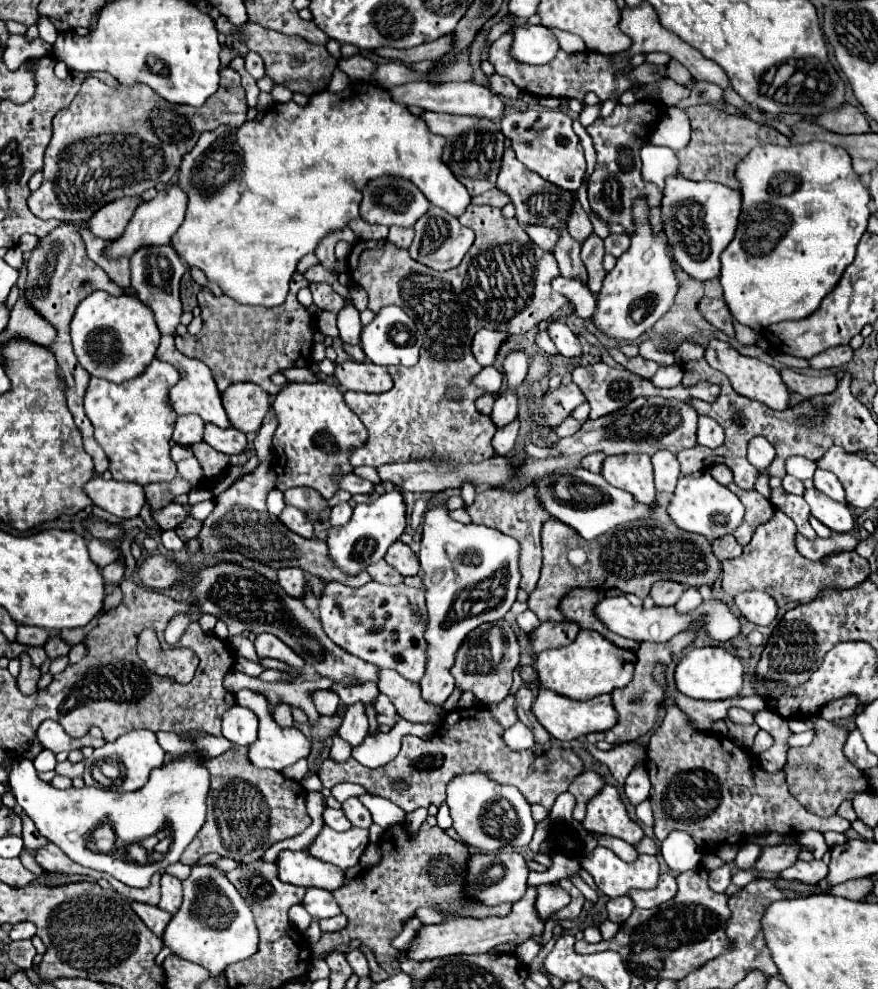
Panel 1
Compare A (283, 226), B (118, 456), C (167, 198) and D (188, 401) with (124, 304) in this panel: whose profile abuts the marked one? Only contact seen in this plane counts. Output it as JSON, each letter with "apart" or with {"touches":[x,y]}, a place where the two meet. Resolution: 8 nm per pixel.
{"A":"apart","B":{"touches":[126,379]},"C":"apart","D":{"touches":[158,345]}}

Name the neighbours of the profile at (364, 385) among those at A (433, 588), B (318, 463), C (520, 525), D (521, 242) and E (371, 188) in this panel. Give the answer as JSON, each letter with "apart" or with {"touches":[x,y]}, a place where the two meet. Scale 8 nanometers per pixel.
{"A":"apart","B":{"touches":[339,388]},"C":"apart","D":{"touches":[375,393]},"E":"apart"}

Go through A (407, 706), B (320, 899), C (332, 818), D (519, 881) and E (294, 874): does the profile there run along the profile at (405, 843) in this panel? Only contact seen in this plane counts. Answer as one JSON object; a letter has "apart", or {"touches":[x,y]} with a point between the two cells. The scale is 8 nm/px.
{"A":"apart","B":{"touches":[336,902]},"C":"apart","D":{"touches":[473,898]},"E":{"touches":[340,887]}}

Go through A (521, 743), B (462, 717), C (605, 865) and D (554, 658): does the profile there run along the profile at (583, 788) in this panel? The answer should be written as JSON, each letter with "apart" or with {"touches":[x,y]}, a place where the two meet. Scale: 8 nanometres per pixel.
{"A":"apart","B":{"touches":[575,778]},"C":"apart","D":"apart"}

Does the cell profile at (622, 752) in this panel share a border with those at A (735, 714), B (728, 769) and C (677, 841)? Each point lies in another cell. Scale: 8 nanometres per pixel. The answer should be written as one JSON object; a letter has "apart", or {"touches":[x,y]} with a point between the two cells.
{"A":"apart","B":{"touches":[646,753]},"C":"apart"}

